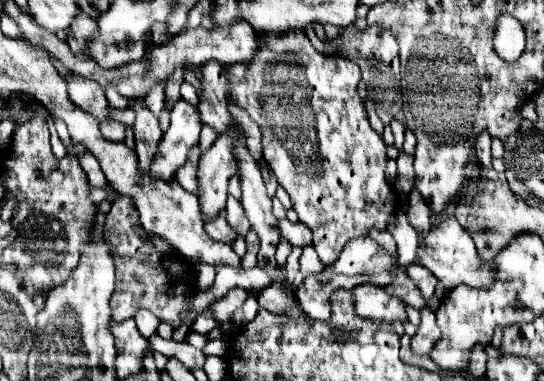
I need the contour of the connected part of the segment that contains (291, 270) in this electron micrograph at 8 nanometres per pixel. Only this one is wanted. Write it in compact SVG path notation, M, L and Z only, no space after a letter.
M294 246L292 248L292 254L288 256L288 262L286 262L286 280L292 286L300 286L300 282L304 280L302 274L300 274L300 266L298 266L296 256L300 256L300 250L296 250L296 246Z

